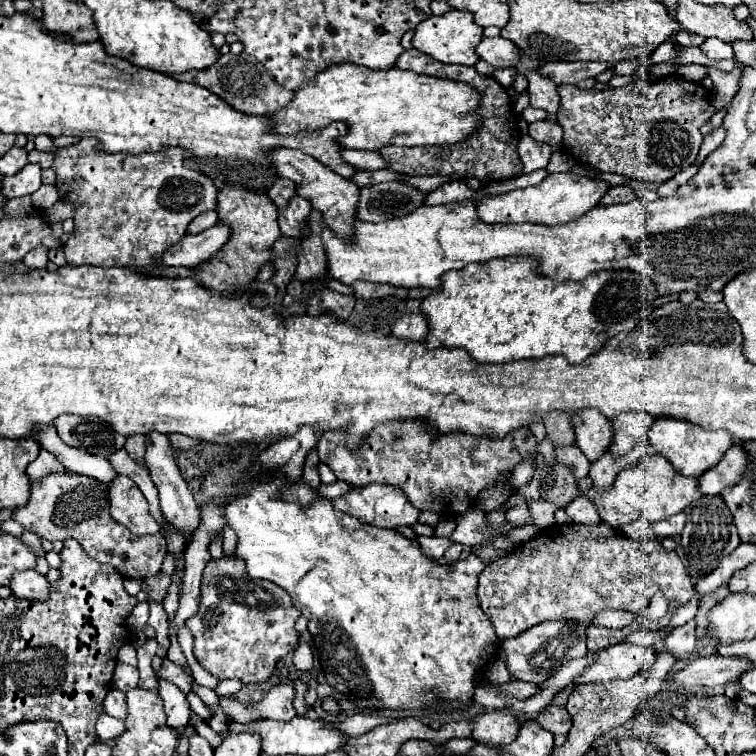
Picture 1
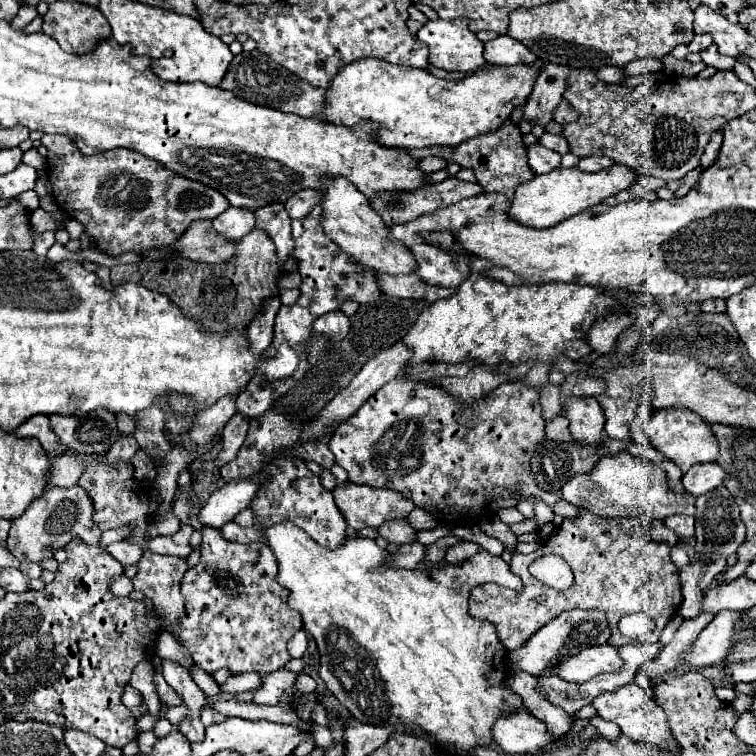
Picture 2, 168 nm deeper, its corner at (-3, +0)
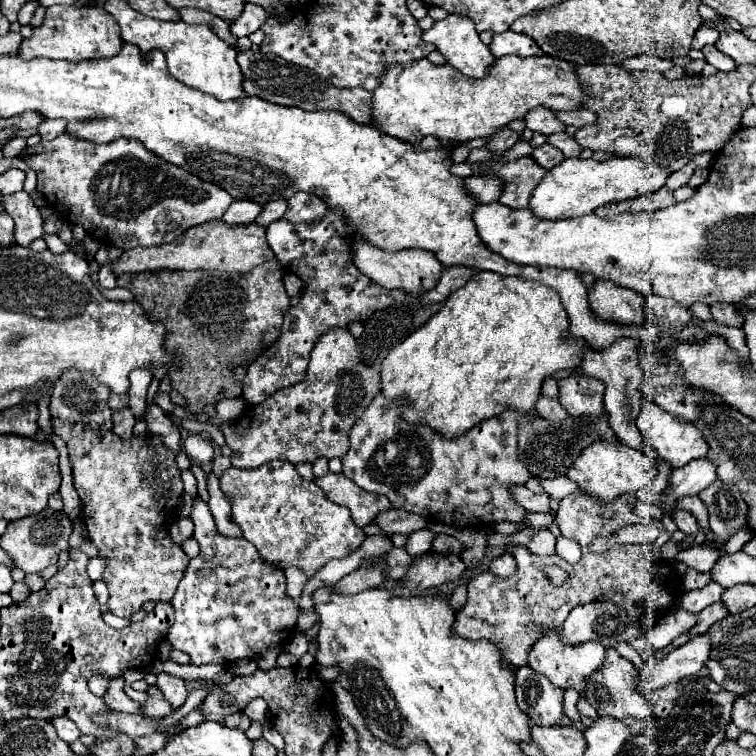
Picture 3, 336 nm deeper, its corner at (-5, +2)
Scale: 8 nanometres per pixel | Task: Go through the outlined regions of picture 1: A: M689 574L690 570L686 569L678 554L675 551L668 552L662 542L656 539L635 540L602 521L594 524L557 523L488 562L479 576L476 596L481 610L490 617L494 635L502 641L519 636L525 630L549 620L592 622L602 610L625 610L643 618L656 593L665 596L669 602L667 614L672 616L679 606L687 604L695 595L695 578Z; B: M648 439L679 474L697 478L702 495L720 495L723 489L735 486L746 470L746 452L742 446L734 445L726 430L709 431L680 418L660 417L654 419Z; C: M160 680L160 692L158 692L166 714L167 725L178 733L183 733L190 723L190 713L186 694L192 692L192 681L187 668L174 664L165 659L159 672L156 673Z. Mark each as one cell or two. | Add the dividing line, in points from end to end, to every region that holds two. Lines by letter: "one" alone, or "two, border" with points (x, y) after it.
A: one
B: two, border (733, 445), (718, 461), (697, 478)
C: two, border (160, 681), (169, 681), (185, 695)

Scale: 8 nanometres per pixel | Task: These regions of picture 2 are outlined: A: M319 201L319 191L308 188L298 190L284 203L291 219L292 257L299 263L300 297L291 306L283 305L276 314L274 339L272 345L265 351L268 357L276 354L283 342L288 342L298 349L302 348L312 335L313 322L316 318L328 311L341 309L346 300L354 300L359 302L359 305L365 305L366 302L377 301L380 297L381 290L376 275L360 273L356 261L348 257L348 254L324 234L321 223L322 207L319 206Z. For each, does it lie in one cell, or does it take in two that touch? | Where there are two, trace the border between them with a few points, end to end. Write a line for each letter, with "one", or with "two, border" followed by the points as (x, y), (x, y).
A: two, border (318, 205), (302, 217), (291, 219)

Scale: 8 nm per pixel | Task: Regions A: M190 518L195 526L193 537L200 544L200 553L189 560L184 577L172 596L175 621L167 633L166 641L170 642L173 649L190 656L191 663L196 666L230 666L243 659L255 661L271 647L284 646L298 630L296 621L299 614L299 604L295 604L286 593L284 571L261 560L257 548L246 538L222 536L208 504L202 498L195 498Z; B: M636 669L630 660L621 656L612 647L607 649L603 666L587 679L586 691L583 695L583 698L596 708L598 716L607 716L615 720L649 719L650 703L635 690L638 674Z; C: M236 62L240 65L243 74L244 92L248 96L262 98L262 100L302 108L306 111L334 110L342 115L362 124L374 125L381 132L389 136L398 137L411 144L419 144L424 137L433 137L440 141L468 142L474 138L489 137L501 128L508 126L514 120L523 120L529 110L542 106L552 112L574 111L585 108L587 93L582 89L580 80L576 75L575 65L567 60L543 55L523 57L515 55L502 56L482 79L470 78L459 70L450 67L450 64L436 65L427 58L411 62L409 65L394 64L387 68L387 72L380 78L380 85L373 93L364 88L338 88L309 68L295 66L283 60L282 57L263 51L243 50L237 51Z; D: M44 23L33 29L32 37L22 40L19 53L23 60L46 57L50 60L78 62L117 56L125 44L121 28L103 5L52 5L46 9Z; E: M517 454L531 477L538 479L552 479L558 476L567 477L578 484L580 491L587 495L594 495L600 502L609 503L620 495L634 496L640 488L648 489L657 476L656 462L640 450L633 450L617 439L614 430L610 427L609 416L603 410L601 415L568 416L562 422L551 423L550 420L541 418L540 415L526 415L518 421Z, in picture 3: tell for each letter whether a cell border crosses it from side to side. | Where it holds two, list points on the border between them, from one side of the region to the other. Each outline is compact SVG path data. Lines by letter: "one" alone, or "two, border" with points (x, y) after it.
A: one
B: one
C: two, border (373, 93), (370, 104), (370, 121), (372, 123)
D: one
E: two, border (616, 439), (597, 439), (592, 441), (577, 456), (573, 464), (566, 471), (567, 473)

